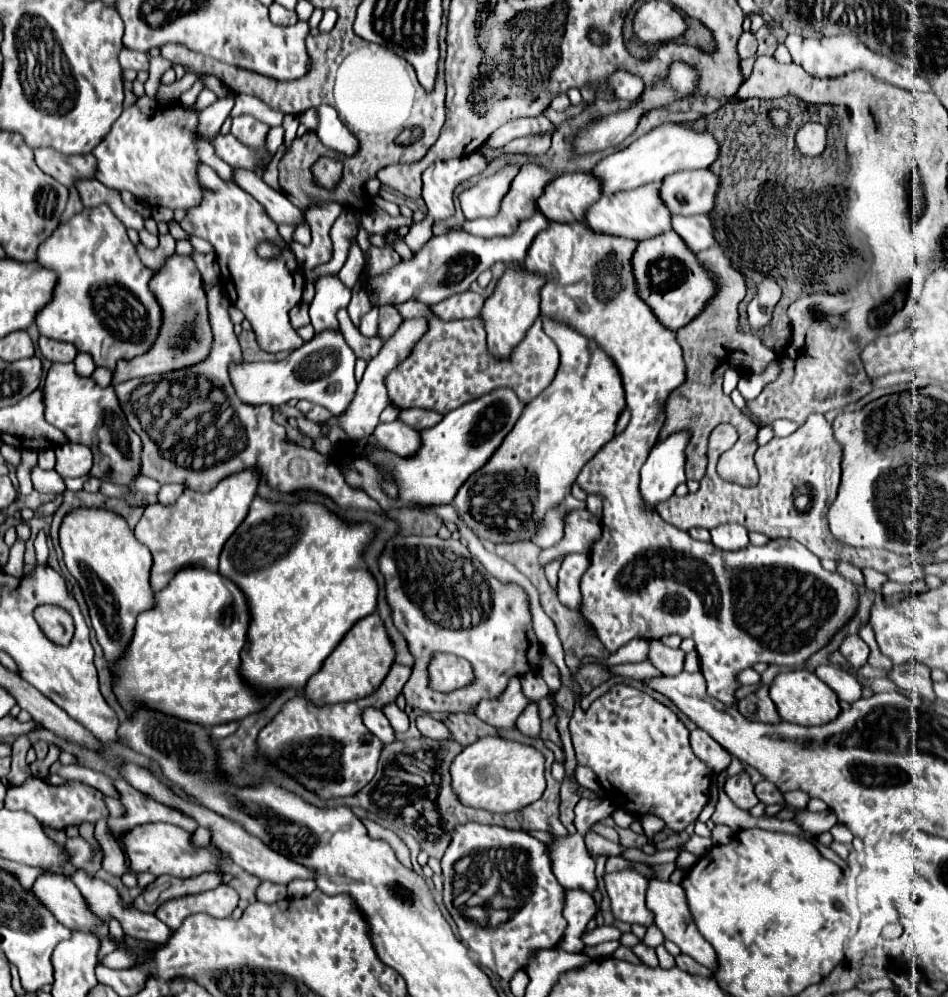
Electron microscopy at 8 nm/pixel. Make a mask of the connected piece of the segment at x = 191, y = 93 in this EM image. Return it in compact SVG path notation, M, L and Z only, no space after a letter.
M198 79L198 81L196 81L196 83L186 91L186 93L180 95L178 101L180 101L184 107L192 107L192 105L196 103L196 97L198 97L198 93L200 93L202 89L204 89L204 83Z

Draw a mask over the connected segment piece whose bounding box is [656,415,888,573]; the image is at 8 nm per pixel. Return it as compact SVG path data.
M810 415L808 421L798 427L792 435L788 437L774 437L770 443L758 447L754 459L756 459L756 467L760 471L760 481L756 487L740 487L736 483L728 483L728 481L722 481L716 473L716 463L718 463L718 457L728 451L734 443L736 443L736 429L732 425L720 425L716 427L716 431L712 431L710 435L710 449L708 449L708 471L704 475L704 479L700 481L700 489L696 493L690 493L690 495L684 495L682 497L673 495L671 498L658 503L658 515L672 523L674 527L682 529L682 531L688 531L692 527L704 527L704 529L714 529L716 525L722 525L722 523L740 523L744 527L748 527L748 531L756 531L756 533L762 533L766 535L768 539L778 539L778 537L784 537L784 539L794 539L798 543L802 543L808 551L812 551L818 559L834 559L834 561L840 561L846 557L846 561L854 563L856 567L874 567L882 573L888 573L884 571L884 551L878 551L874 549L874 553L852 553L850 547L844 551L846 545L840 545L840 541L828 531L828 523L826 523L826 513L828 513L828 487L830 487L830 481L840 481L840 461L842 461L842 447L840 443L834 439L832 435L832 427L830 423L826 421L824 415Z

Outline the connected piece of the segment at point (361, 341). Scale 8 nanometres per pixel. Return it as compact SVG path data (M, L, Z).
M346 309L338 311L338 321L340 321L340 329L342 329L342 333L344 333L350 349L356 353L356 357L364 359L366 363L368 363L372 357L376 357L376 353L378 353L378 351L382 349L382 345L384 345L384 339L380 339L380 337L372 337L372 339L370 339L370 337L364 337L364 335L354 327L354 323L350 321Z

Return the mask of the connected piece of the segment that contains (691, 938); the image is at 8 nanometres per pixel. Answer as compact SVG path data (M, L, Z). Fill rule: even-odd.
M652 879L646 889L646 907L654 915L654 923L662 931L664 939L676 943L684 955L690 955L700 965L704 965L708 969L716 969L716 953L712 951L712 945L696 931L692 917L688 915L688 907L684 903L684 891L680 891L680 887L676 883Z

